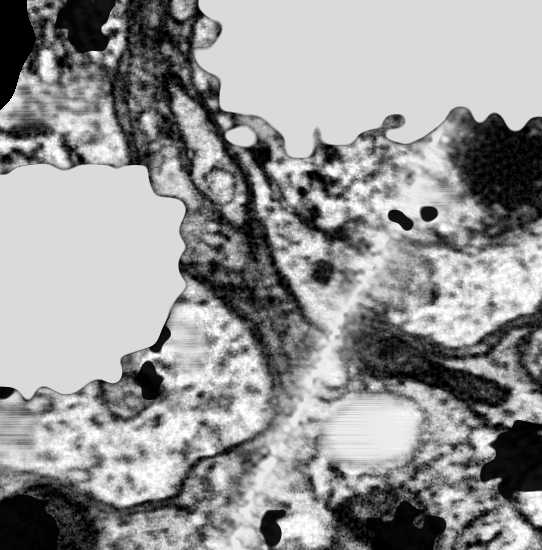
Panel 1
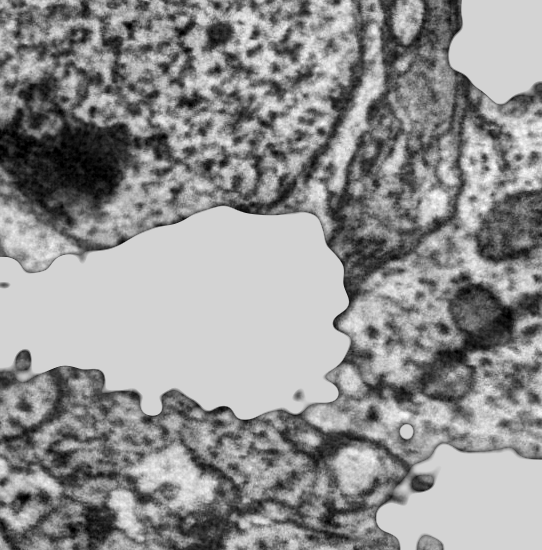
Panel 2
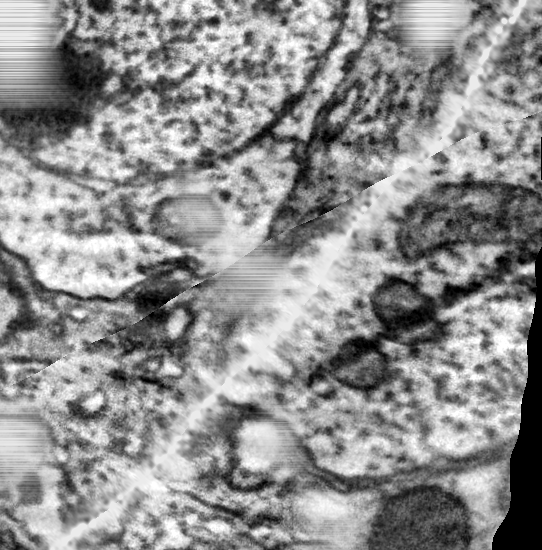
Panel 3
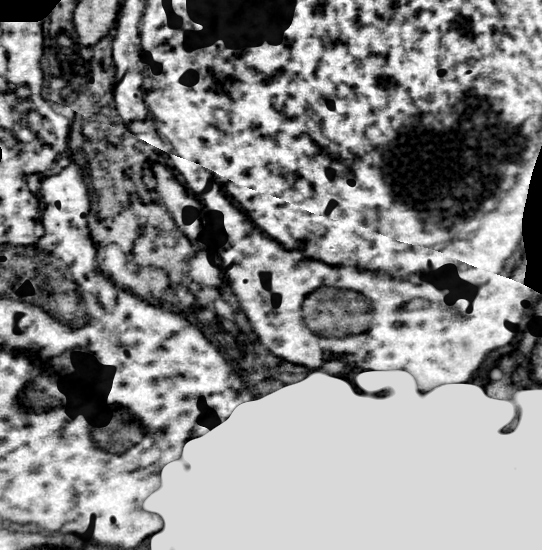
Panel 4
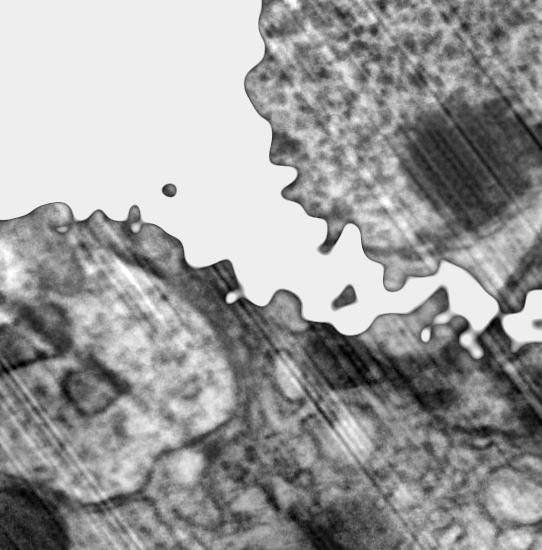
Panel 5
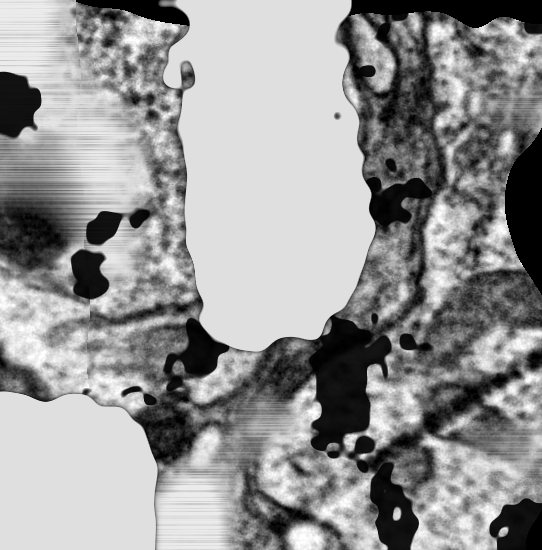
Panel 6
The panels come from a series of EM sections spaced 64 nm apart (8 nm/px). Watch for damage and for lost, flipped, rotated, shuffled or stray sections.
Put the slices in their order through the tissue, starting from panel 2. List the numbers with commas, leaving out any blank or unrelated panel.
2, 3, 4, 6, 5, 1

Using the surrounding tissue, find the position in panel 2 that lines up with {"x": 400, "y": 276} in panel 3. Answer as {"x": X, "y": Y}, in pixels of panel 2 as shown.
{"x": 480, "y": 287}

